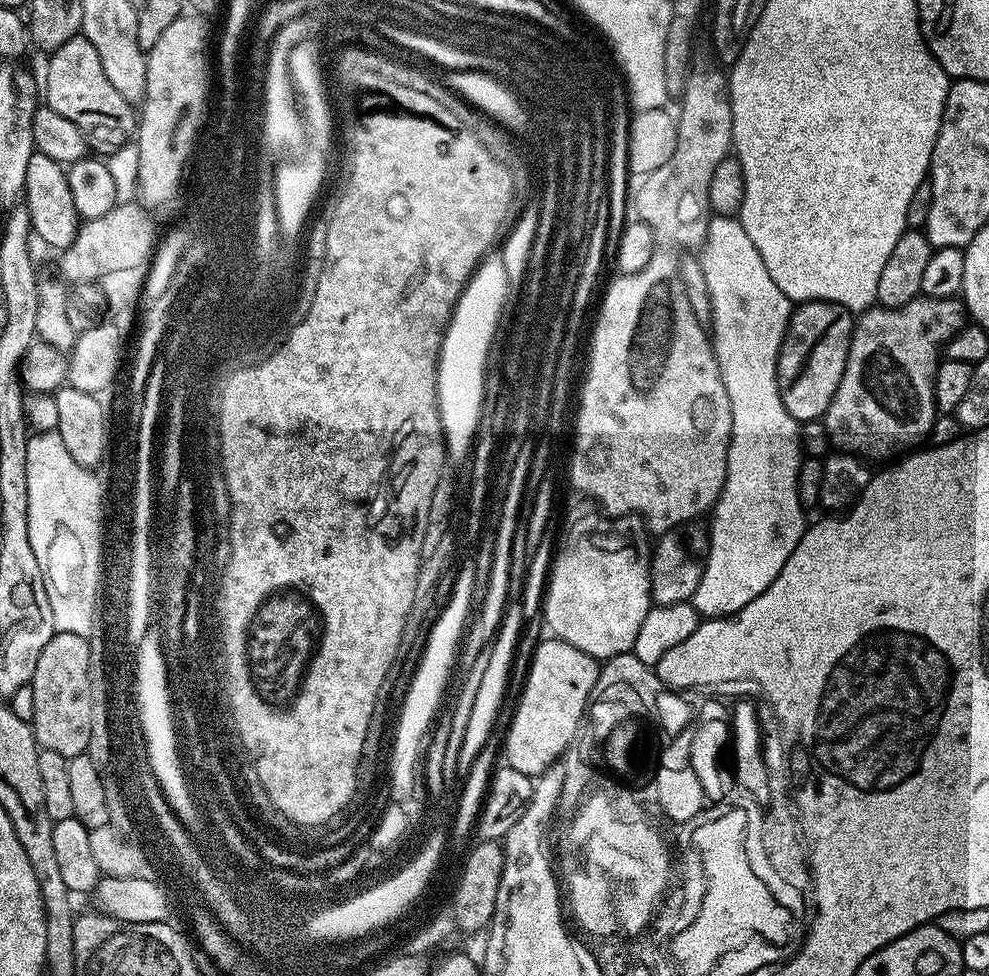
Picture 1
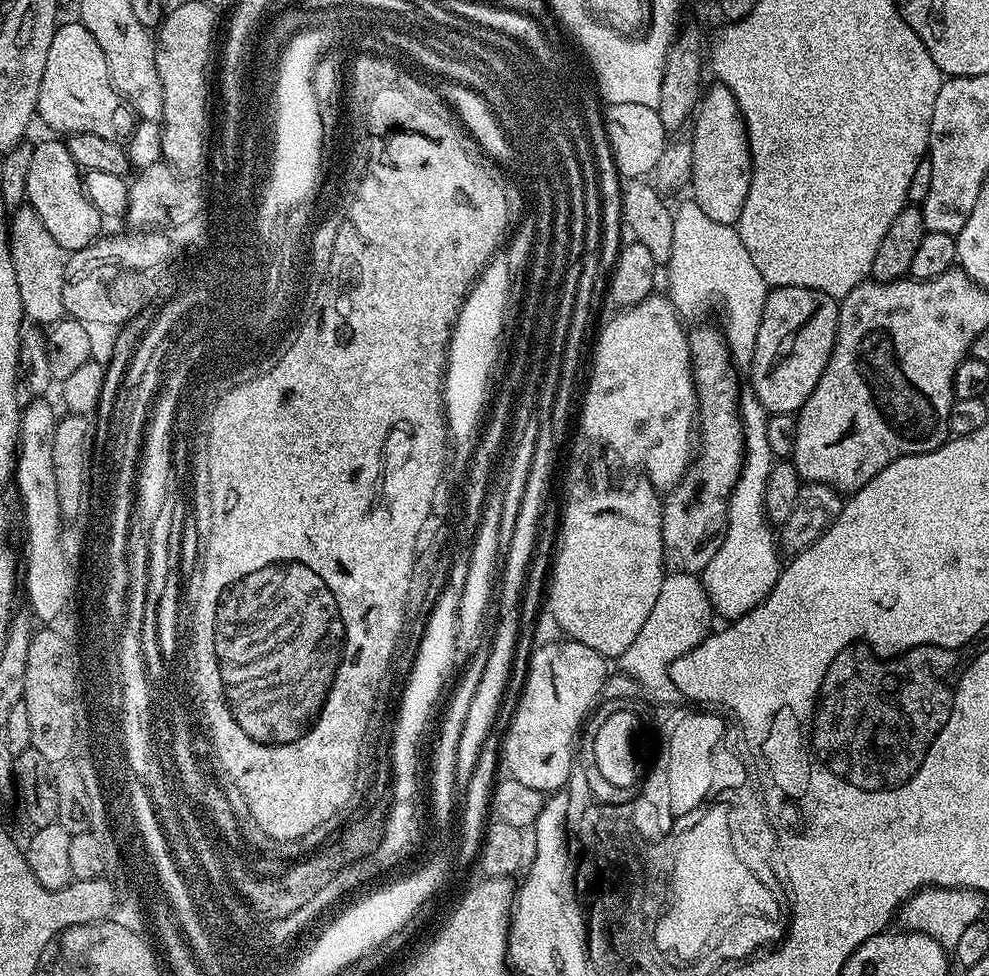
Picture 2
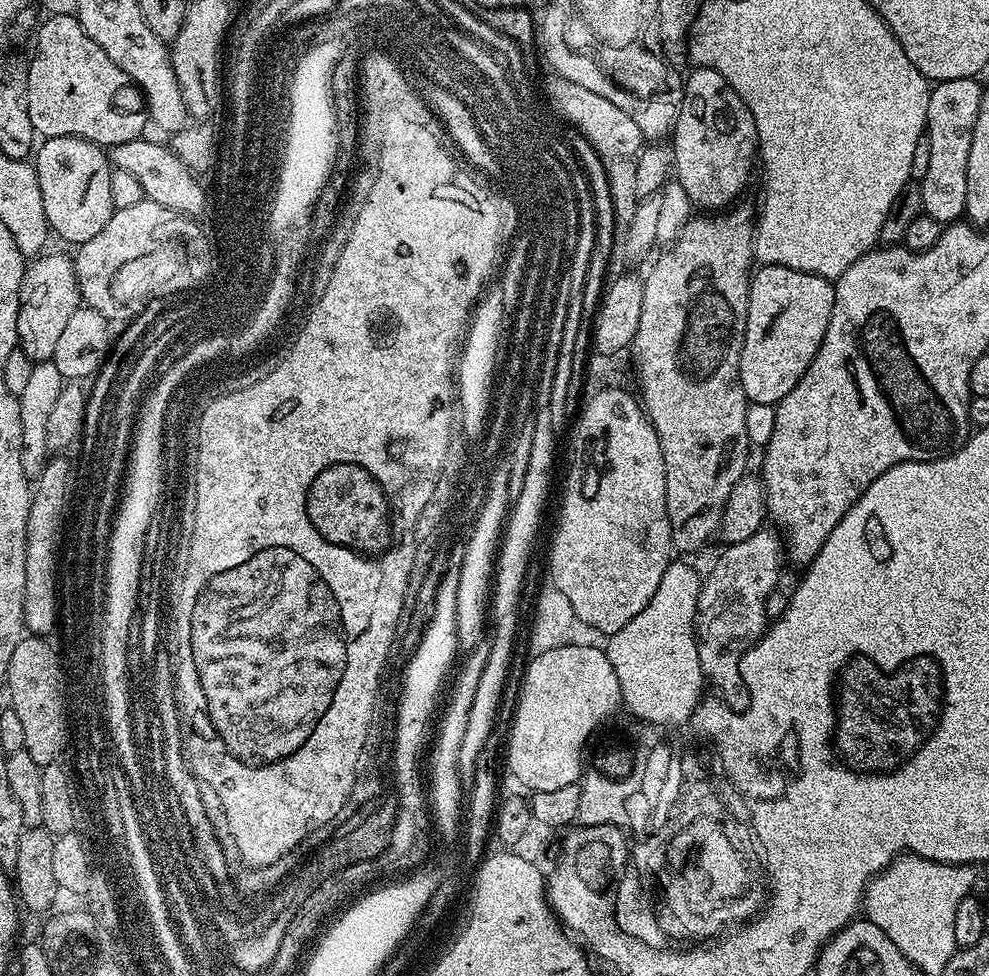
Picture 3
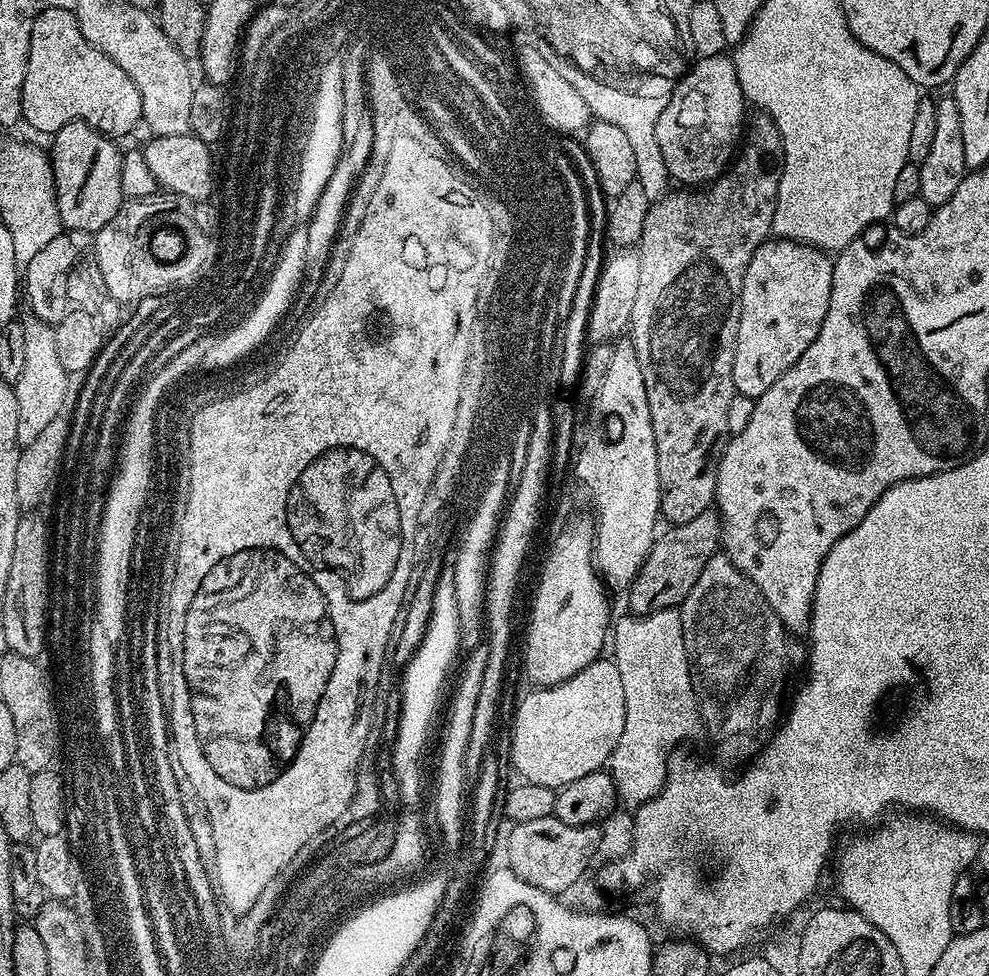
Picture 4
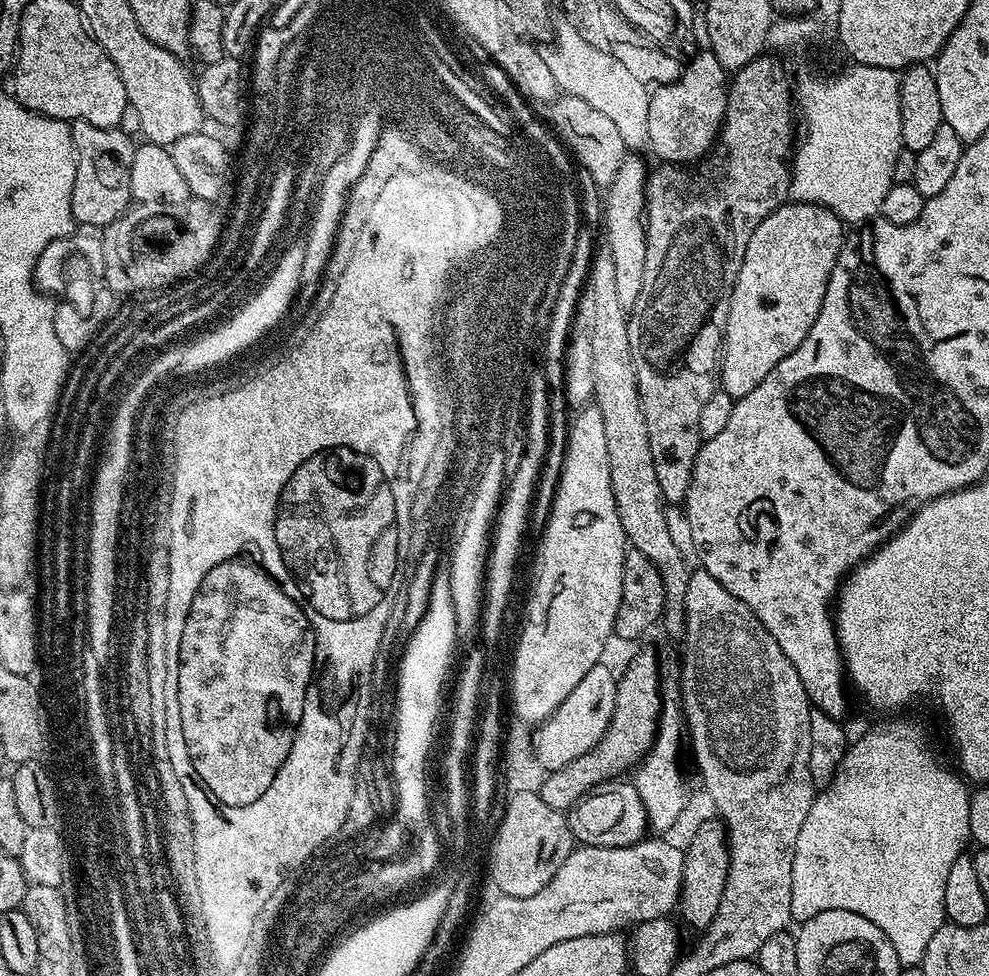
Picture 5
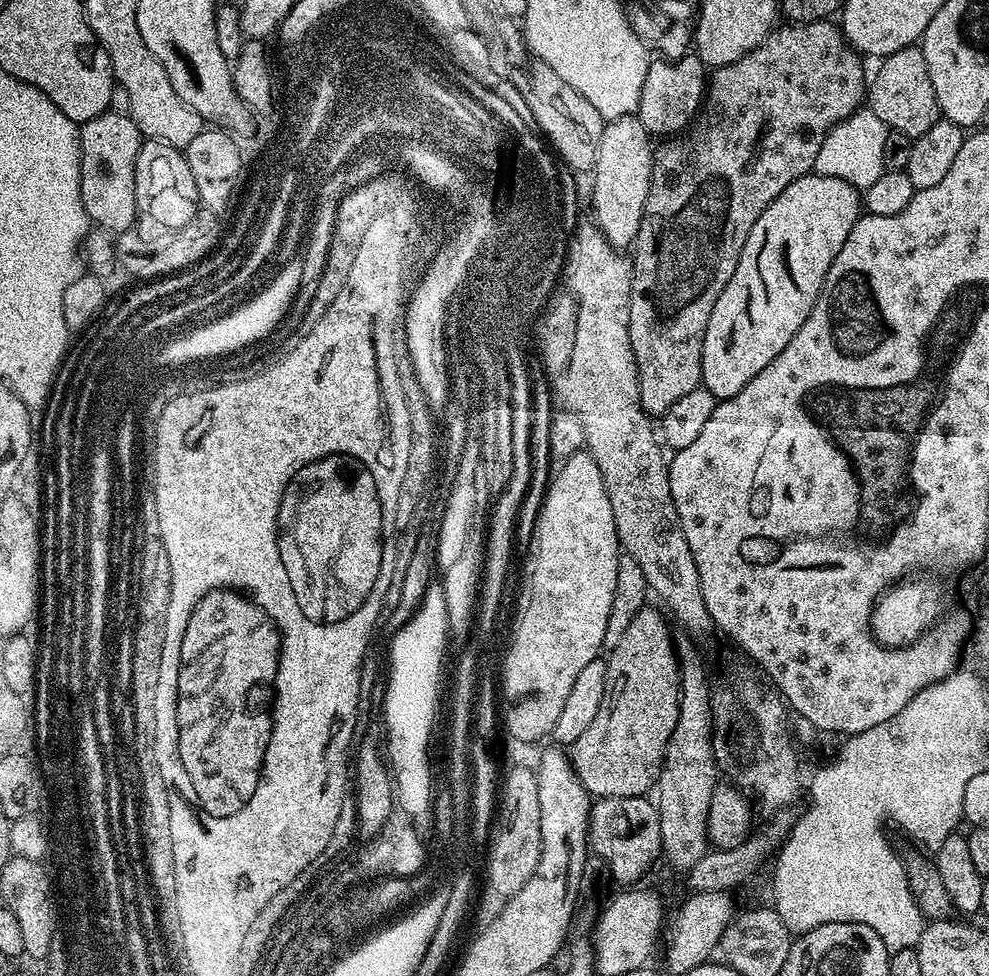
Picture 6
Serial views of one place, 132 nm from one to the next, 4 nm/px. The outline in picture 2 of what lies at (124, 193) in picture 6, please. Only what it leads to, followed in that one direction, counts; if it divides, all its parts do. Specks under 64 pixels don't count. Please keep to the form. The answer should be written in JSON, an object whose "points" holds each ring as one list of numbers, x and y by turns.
{"points":[[60,138,52,139,56,140,44,140,40,145,32,148,30,174,26,174,24,195,27,207,33,208,38,214,38,218,42,218,42,223,46,225,46,231,54,238,54,242,58,242,58,246,62,246,65,254,71,254,83,248,89,248,98,239,101,235,102,218,98,214,94,202,90,202,90,198,84,193,82,170,76,165,74,158,70,158,67,143]]}

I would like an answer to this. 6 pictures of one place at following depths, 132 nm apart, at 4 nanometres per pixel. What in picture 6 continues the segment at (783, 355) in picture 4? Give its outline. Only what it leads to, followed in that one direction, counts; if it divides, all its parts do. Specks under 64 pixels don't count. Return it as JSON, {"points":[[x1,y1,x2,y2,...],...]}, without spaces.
{"points":[[809,174,790,182,766,210,754,222,750,234,746,238,746,246,742,246,742,254,738,258,738,266,726,282,726,290,718,294,718,302,714,302,714,310,710,310,710,322,706,324,706,338,702,342,702,386,714,394,717,401,734,398,754,374,766,370,786,346,790,346,790,338,798,334,802,322,810,318,810,310,814,310,816,299,824,289,824,279,838,258,838,250,846,246,846,238,850,238,850,230,860,221,862,215,862,192,850,182,833,176]]}

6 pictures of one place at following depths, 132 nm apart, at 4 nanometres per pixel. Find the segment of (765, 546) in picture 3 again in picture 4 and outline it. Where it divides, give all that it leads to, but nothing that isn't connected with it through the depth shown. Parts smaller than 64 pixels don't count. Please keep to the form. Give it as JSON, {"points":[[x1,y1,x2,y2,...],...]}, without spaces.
{"points":[[723,554,712,556,710,562,702,566,702,574,698,574,694,590,686,594,678,611,703,731,708,731,717,754,721,756,719,759,725,765,743,765,759,753,766,743,766,737,782,719,782,709,786,704,784,679,788,676,789,640,784,623,778,614,774,614,760,587,750,582,750,578,746,578,746,574,735,568,730,558]]}

